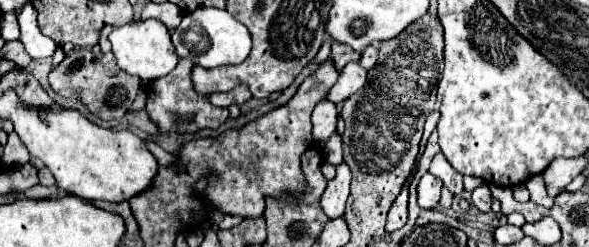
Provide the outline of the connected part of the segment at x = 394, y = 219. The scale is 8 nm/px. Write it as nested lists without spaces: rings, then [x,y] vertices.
[[[403,189],[399,193],[399,197],[395,199],[393,207],[389,209],[389,217],[387,217],[387,231],[397,231],[405,225],[407,221],[407,189]]]

